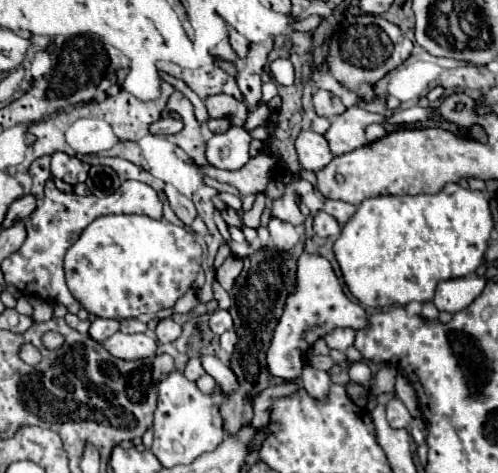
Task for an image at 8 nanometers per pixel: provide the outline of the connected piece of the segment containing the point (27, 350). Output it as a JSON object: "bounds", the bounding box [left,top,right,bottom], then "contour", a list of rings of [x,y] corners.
{"bounds":[19,345,41,366],"contour":[[[23,345],[19,356],[25,363],[27,363],[27,365],[31,366],[35,366],[41,361],[41,353],[39,353],[39,349],[33,347],[33,345]]]}

